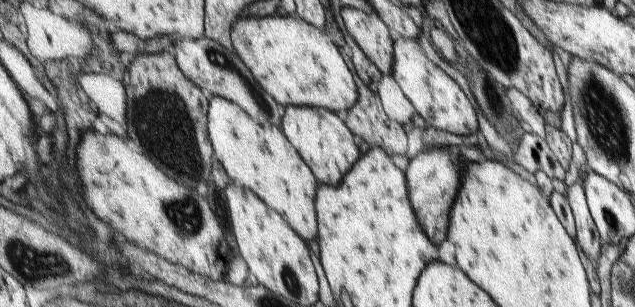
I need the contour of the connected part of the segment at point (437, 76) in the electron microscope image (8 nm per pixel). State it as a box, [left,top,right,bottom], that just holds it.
[393,36,477,136]

